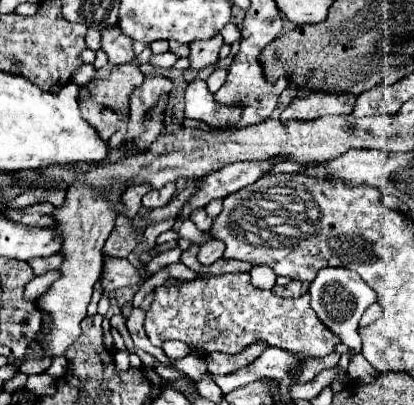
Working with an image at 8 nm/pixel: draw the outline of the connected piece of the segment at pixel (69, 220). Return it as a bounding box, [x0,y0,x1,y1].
[36,186,122,356]

